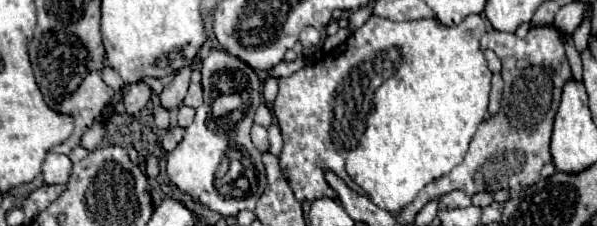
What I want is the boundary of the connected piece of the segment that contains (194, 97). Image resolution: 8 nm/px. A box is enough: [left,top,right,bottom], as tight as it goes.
[183,84,203,108]

